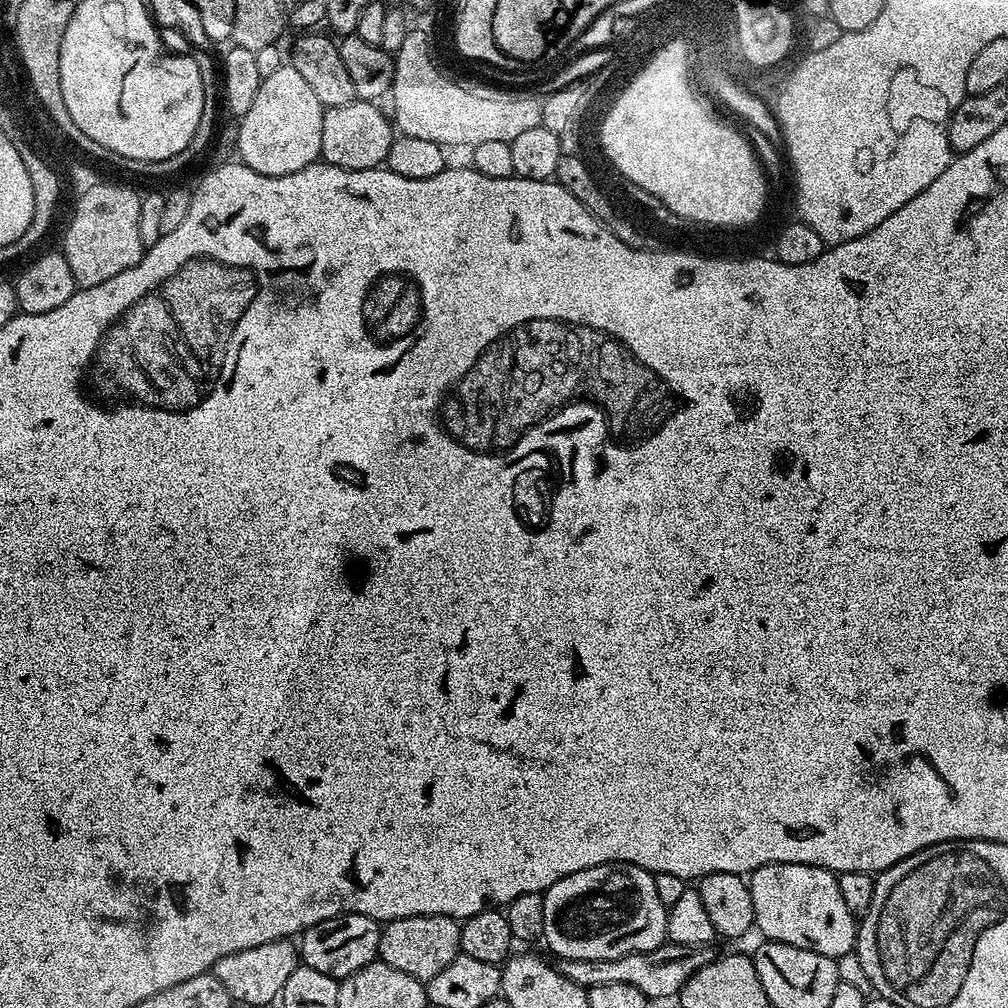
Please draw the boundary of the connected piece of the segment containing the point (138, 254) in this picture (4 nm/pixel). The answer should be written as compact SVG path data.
M115 182L110 188L96 188L84 197L71 232L62 240L62 255L74 274L74 282L80 288L98 286L122 270L130 270L144 257L146 246L142 234L138 234L138 210L141 193L132 188L123 188Z

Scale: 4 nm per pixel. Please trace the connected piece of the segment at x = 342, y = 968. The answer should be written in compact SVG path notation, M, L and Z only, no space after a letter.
M345 912L343 916L318 922L302 933L298 940L299 959L307 967L322 970L322 974L332 976L339 982L377 959L380 930L381 925L370 917L357 912Z

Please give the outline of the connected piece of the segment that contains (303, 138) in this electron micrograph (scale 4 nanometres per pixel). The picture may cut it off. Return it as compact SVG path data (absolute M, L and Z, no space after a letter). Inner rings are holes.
M281 66L263 77L254 106L239 117L236 152L250 170L267 176L294 174L321 159L324 104L310 91L302 74L290 66Z

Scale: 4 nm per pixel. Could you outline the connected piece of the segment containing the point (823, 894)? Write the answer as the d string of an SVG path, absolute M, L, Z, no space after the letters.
M767 864L755 868L747 877L750 898L754 902L755 931L760 931L761 937L814 950L823 956L837 958L853 951L856 947L858 920L846 907L846 902L842 899L842 890L838 890L836 878L837 873L809 864Z

